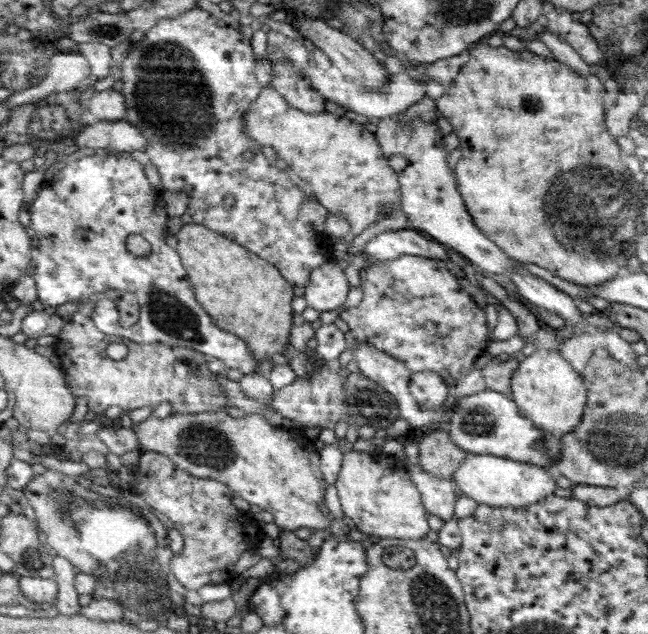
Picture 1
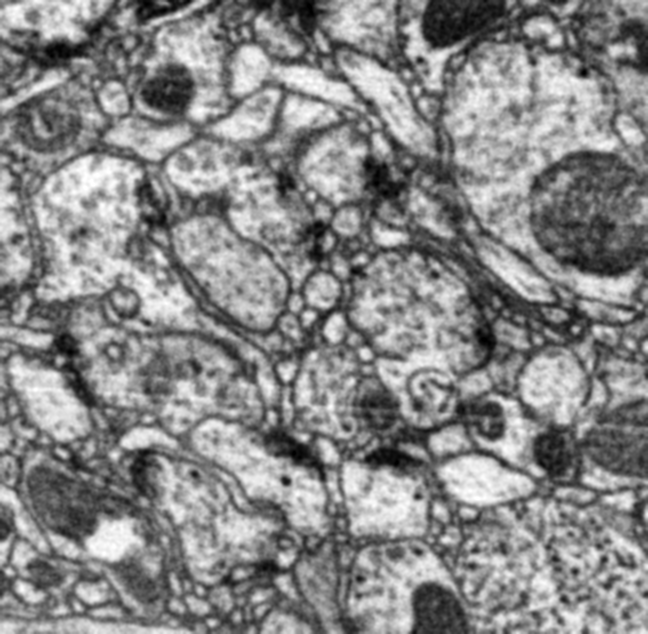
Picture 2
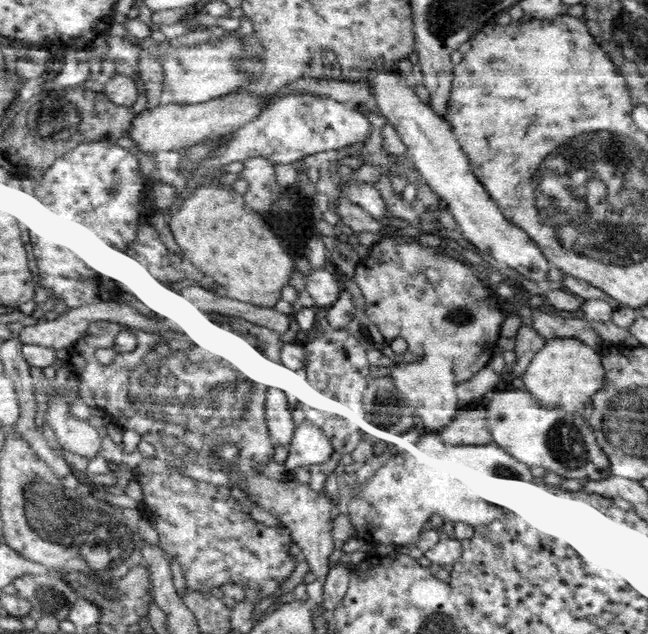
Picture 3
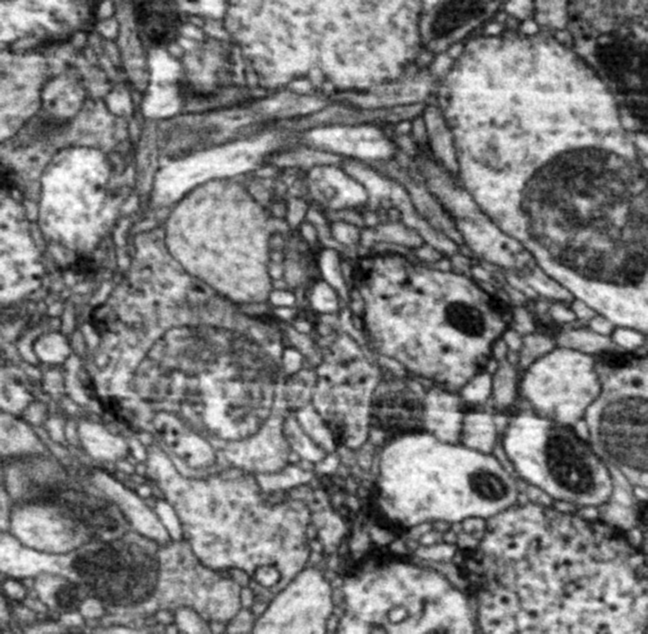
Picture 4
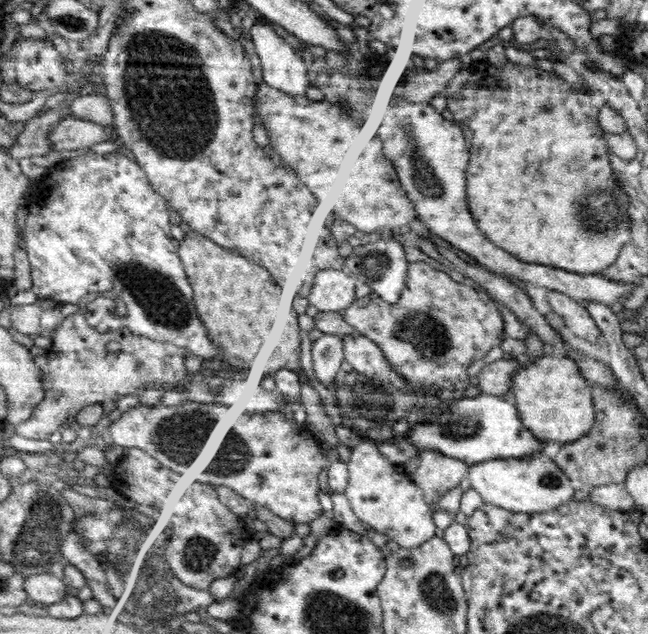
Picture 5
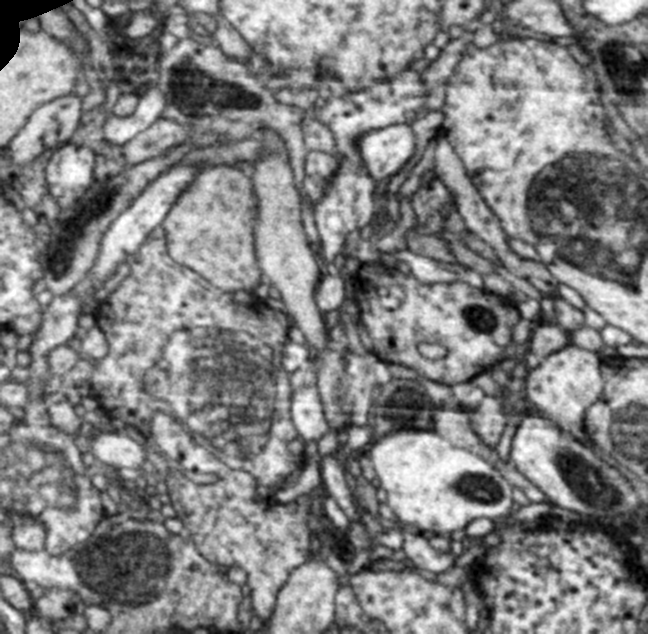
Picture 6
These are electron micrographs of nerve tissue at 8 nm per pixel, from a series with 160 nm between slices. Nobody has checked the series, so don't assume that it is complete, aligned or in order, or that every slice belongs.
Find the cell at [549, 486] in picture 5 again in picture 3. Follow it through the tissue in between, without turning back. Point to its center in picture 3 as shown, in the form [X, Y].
[394, 504]

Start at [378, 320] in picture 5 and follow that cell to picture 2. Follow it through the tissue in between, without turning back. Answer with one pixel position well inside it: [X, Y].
[410, 307]

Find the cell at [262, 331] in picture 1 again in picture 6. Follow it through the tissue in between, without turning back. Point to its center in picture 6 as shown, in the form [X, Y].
[211, 227]

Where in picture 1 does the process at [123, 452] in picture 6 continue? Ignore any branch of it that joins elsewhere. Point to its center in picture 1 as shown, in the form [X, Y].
[44, 403]

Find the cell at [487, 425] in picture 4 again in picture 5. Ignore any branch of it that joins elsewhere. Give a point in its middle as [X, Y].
[438, 473]

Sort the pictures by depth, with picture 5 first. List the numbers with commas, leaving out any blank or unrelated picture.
5, 1, 2, 3, 4, 6

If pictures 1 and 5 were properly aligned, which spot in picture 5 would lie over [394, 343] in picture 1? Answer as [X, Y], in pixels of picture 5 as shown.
[398, 345]

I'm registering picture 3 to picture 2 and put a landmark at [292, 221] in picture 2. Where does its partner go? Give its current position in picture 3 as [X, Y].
[297, 213]

